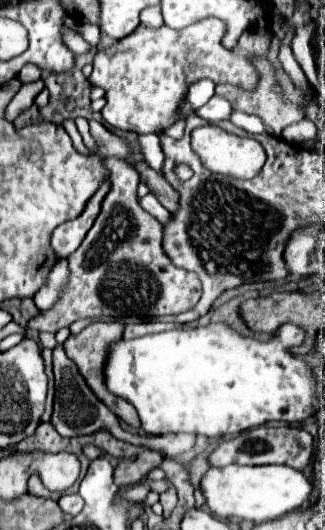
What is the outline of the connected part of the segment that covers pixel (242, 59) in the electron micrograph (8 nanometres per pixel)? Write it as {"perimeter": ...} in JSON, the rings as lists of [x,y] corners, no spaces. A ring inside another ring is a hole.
{"perimeter":[[[204,18],[182,30],[172,30],[168,26],[148,30],[138,26],[128,38],[114,42],[106,50],[98,50],[88,80],[92,86],[100,86],[106,92],[102,118],[118,130],[158,134],[182,118],[182,100],[190,86],[202,78],[208,78],[214,84],[232,84],[242,90],[256,90],[260,74],[254,60],[268,54],[272,34],[268,30],[258,32],[258,48],[238,44],[234,50],[226,50],[222,46],[224,32],[226,24],[216,18]]]}

